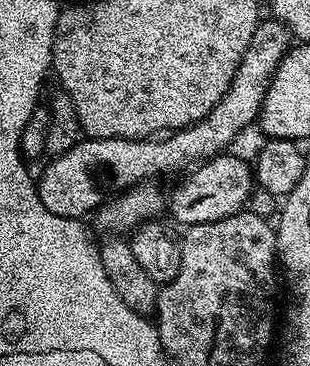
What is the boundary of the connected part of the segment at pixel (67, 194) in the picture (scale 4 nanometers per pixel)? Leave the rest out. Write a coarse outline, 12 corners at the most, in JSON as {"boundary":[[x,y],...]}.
{"boundary":[[263,20],[207,117],[165,135],[79,139],[37,174],[82,219],[131,185],[186,171],[257,122],[291,48]]}

